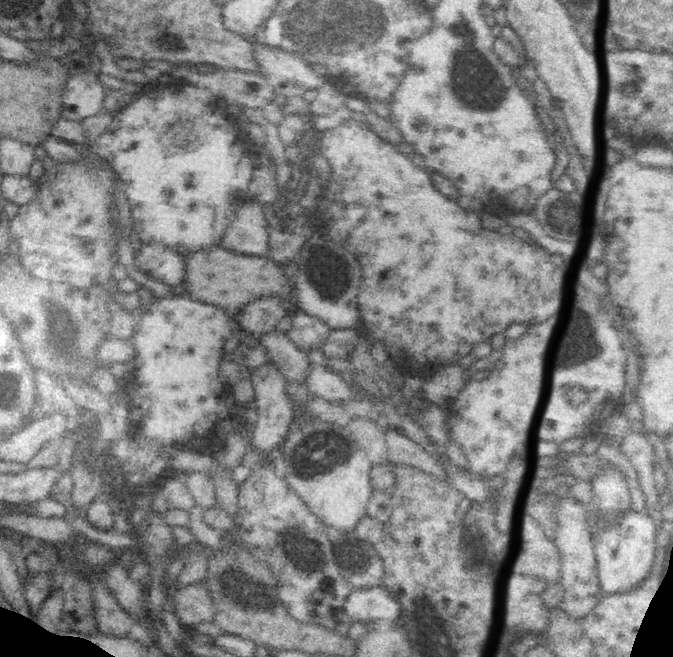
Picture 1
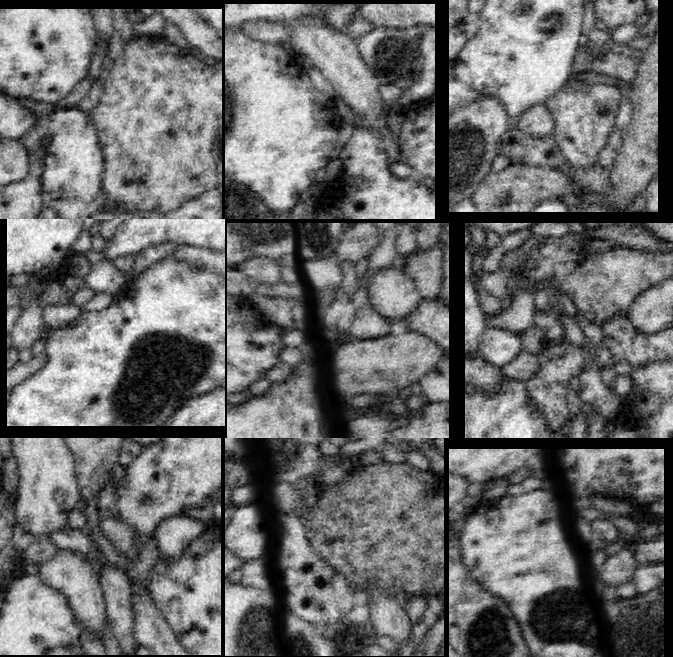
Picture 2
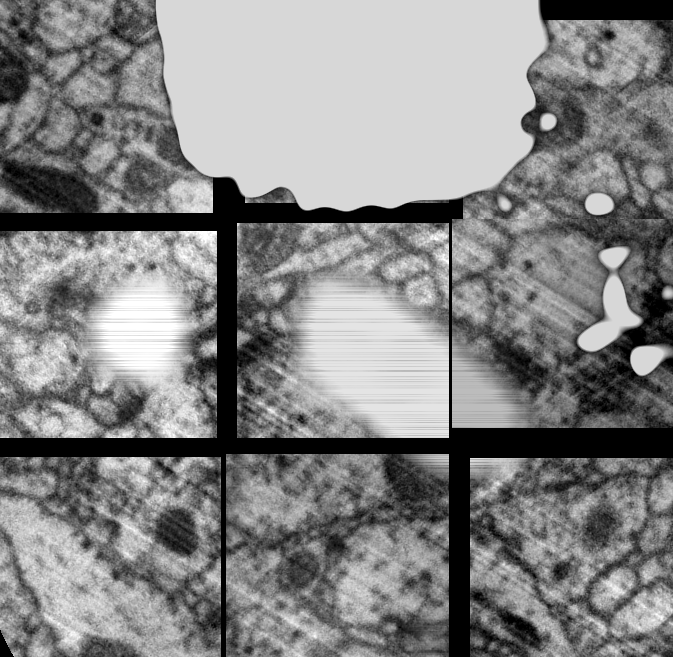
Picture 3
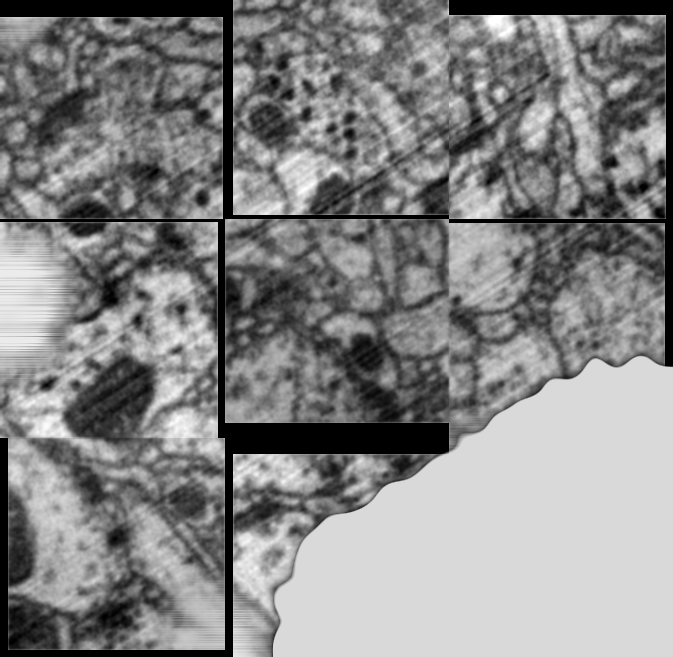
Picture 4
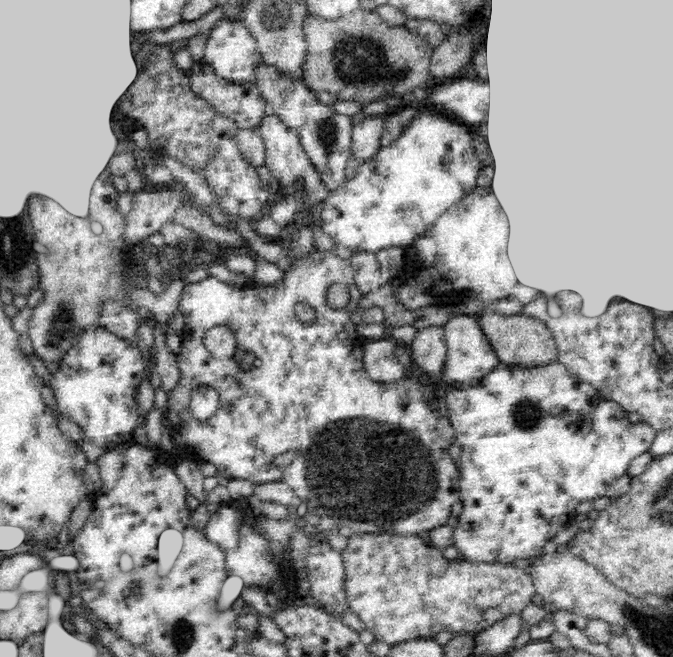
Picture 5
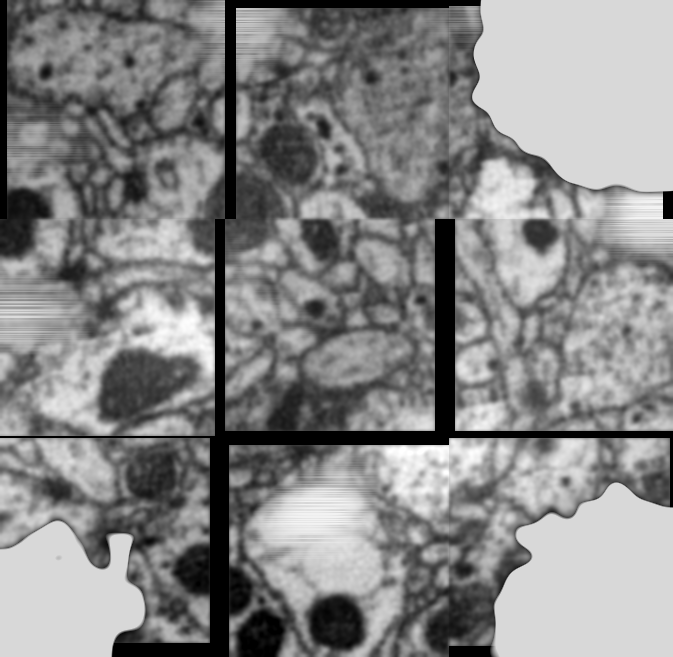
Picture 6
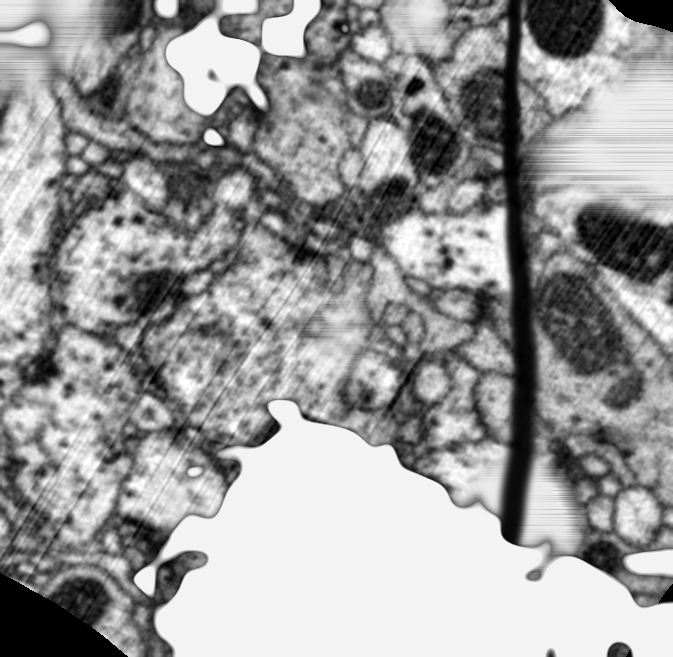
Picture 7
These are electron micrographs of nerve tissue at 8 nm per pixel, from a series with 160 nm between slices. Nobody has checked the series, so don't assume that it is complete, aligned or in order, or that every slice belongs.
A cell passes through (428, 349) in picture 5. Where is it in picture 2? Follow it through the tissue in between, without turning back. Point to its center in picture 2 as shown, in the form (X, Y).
(394, 294)

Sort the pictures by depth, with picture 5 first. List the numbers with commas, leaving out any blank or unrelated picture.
5, 7, 3, 1, 4, 2, 6

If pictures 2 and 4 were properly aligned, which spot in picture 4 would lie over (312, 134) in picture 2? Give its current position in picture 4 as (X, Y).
(101, 563)

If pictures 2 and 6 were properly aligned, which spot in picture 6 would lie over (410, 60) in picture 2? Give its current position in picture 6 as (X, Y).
(170, 483)

